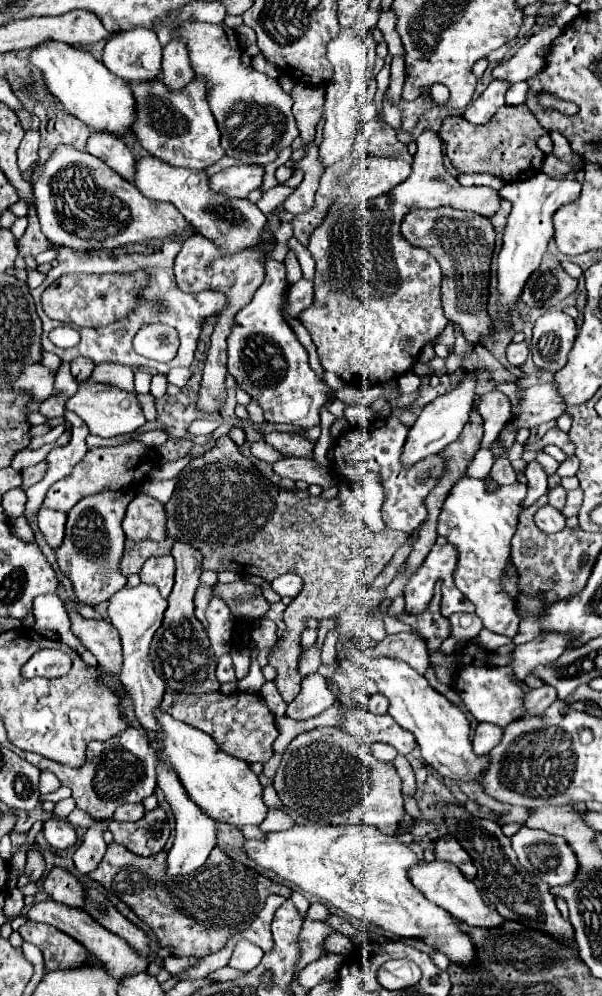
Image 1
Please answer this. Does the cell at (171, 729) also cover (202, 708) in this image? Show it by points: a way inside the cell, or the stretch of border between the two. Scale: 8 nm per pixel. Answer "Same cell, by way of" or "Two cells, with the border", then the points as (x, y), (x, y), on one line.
Two cells, with the border (160, 705), (165, 712), (168, 712), (168, 715), (186, 722), (189, 726), (193, 726), (193, 728), (206, 732), (215, 740), (219, 748), (250, 765)

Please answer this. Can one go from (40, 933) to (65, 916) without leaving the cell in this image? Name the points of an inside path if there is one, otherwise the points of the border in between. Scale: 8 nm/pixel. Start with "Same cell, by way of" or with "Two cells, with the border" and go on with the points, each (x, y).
Two cells, with the border (28, 919), (31, 922), (50, 924), (52, 927), (69, 933), (72, 939), (81, 942), (94, 957), (97, 957), (105, 964), (108, 968), (108, 973)

